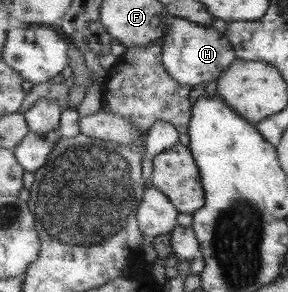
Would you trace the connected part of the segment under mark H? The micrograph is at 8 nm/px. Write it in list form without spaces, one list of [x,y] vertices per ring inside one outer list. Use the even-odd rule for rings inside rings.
[[[170,16],[168,26],[169,28],[164,36],[165,43],[162,61],[164,66],[166,66],[166,70],[171,73],[172,78],[182,86],[183,92],[195,90],[196,86],[204,83],[208,84],[212,80],[217,81],[237,59],[235,48],[231,41],[228,40],[228,37],[211,26],[197,25],[176,16]]]

